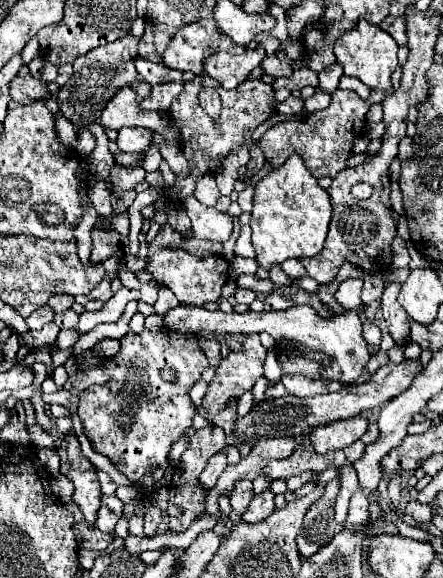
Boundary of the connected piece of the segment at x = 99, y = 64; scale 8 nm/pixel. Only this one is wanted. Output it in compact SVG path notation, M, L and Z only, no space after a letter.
M127 34L115 42L109 42L105 46L93 48L91 52L87 52L85 56L79 56L73 62L73 76L71 80L67 80L59 94L57 94L57 102L59 102L59 110L61 114L75 124L77 132L81 132L81 128L87 128L89 124L97 122L105 104L115 96L115 92L127 84L135 82L137 70L135 70L135 56L137 56L137 42L139 38Z

